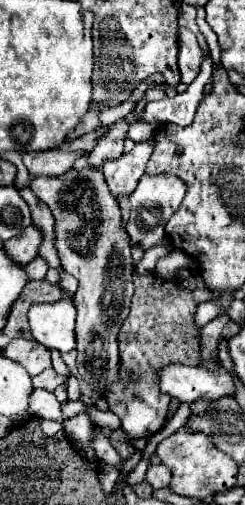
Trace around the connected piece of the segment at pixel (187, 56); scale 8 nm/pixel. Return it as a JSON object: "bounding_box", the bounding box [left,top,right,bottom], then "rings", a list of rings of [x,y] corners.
{"bounding_box":[178,27,202,85],"rings":[[[180,27],[180,53],[178,53],[178,67],[182,73],[182,83],[190,85],[196,75],[200,73],[200,63],[202,63],[202,49],[188,29]]]}

